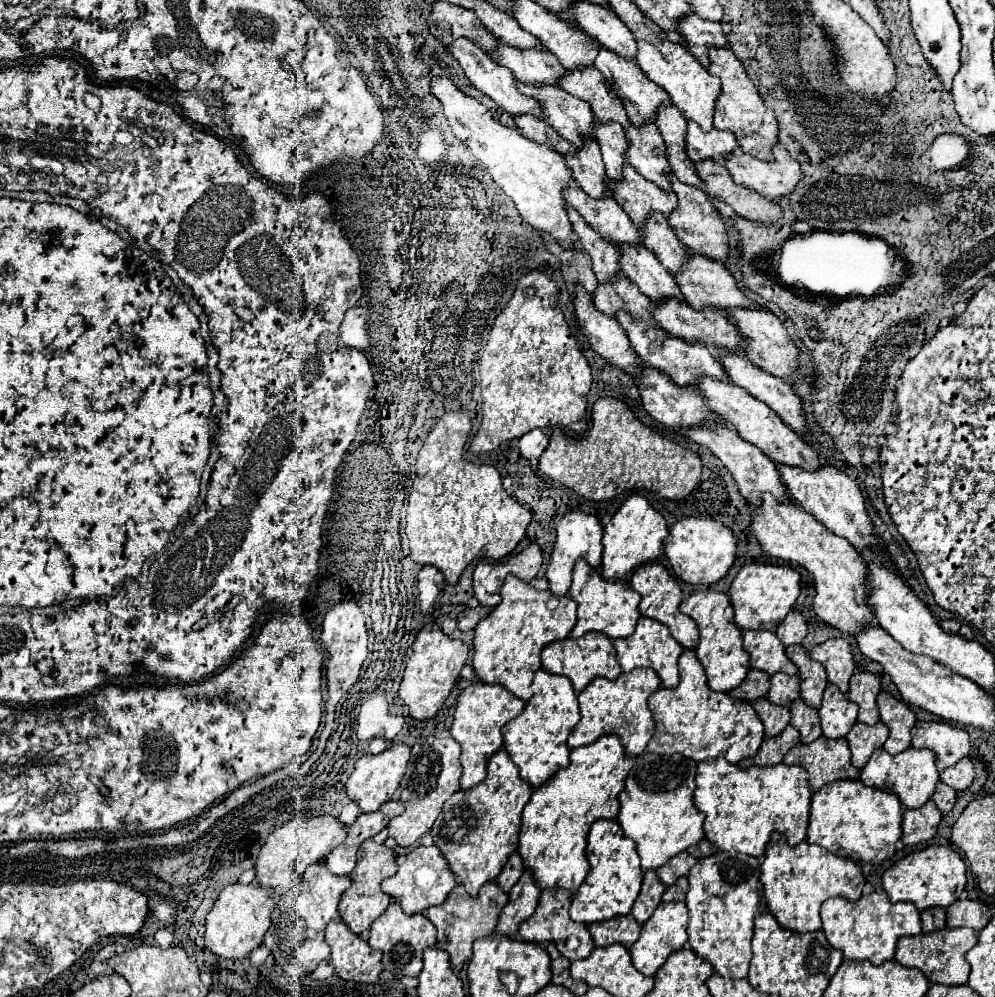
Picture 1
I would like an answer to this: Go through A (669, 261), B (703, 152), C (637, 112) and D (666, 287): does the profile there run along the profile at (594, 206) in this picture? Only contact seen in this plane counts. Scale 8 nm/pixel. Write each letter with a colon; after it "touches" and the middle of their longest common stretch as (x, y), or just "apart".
A: touches (641, 234)
B: apart
C: apart
D: touches (627, 245)

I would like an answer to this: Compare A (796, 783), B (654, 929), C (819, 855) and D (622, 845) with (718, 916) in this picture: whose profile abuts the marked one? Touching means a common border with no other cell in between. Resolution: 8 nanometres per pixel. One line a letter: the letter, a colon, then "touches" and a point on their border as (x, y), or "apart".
A: touches (740, 852)
B: touches (687, 923)
C: touches (762, 885)
D: apart

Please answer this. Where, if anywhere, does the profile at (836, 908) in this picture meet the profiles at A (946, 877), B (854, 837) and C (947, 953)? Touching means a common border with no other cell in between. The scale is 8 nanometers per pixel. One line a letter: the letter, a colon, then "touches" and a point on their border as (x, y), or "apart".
A: touches (900, 901)
B: apart
C: touches (900, 938)

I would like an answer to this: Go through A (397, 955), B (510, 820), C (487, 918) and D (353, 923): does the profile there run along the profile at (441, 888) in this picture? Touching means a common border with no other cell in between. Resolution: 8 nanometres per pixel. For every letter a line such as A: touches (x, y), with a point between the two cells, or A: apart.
A: touches (405, 912)
B: touches (446, 863)
C: touches (441, 902)
D: touches (387, 878)

